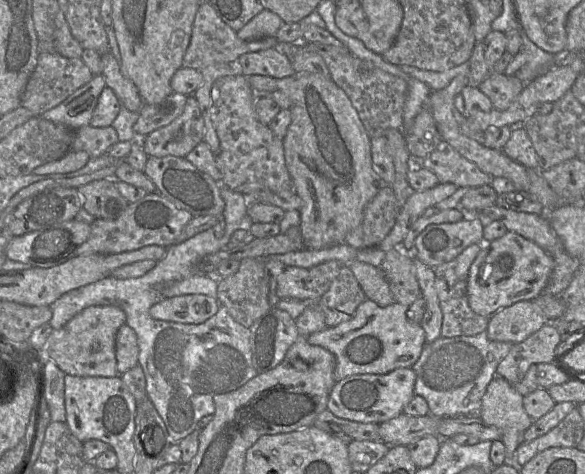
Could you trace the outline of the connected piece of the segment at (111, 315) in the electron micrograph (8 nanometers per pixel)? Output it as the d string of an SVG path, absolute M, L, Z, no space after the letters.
M93 305L83 309L60 329L53 329L41 352L54 360L66 374L84 377L117 377L115 338L118 329L125 324L126 314L120 307L113 305Z

